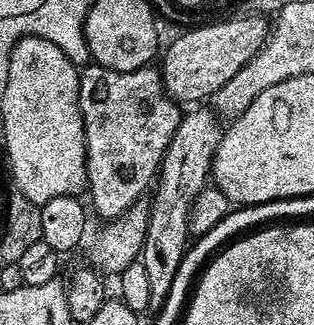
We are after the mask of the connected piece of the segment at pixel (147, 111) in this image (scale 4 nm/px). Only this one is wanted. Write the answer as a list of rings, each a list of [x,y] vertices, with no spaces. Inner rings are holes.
[[[89,64],[79,71],[79,76],[81,114],[85,124],[86,194],[92,197],[91,209],[96,209],[104,220],[111,220],[141,201],[145,197],[144,189],[153,185],[164,160],[164,152],[180,123],[182,110],[164,93],[159,69],[152,64],[134,72],[114,72],[105,66]]]

